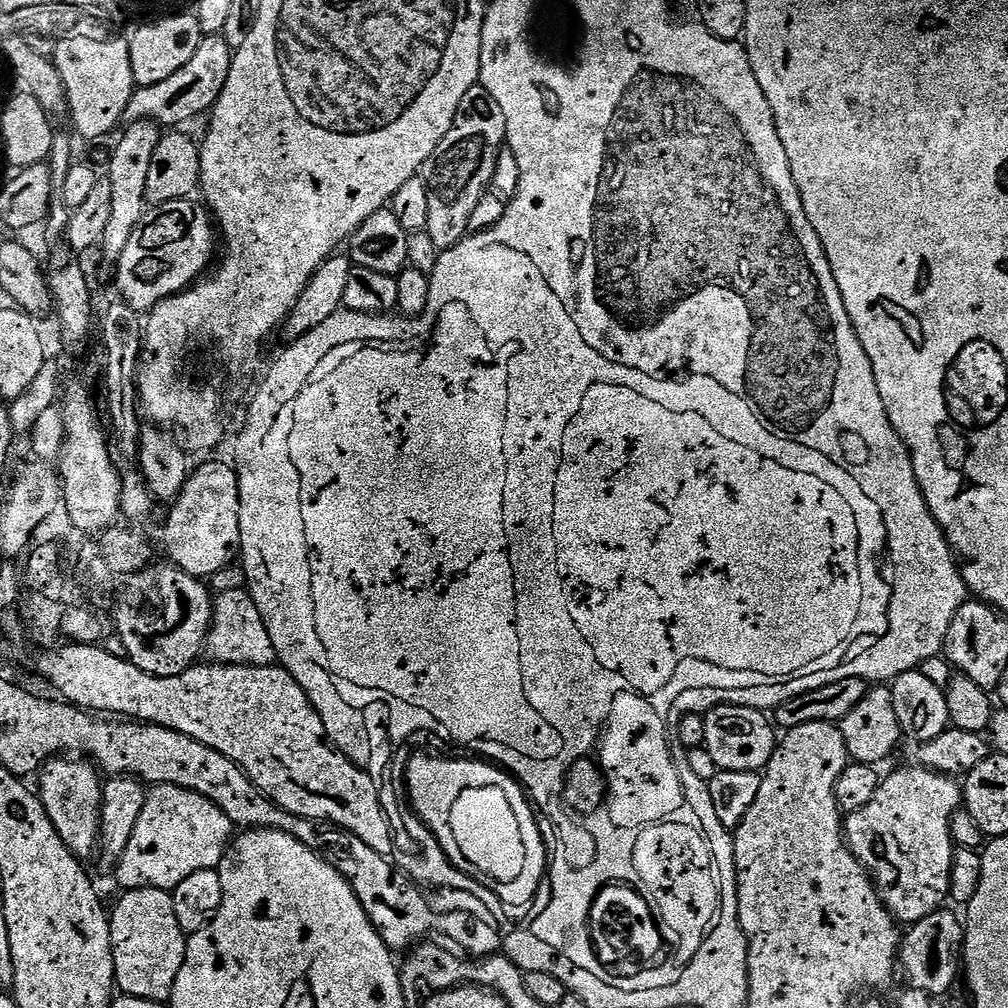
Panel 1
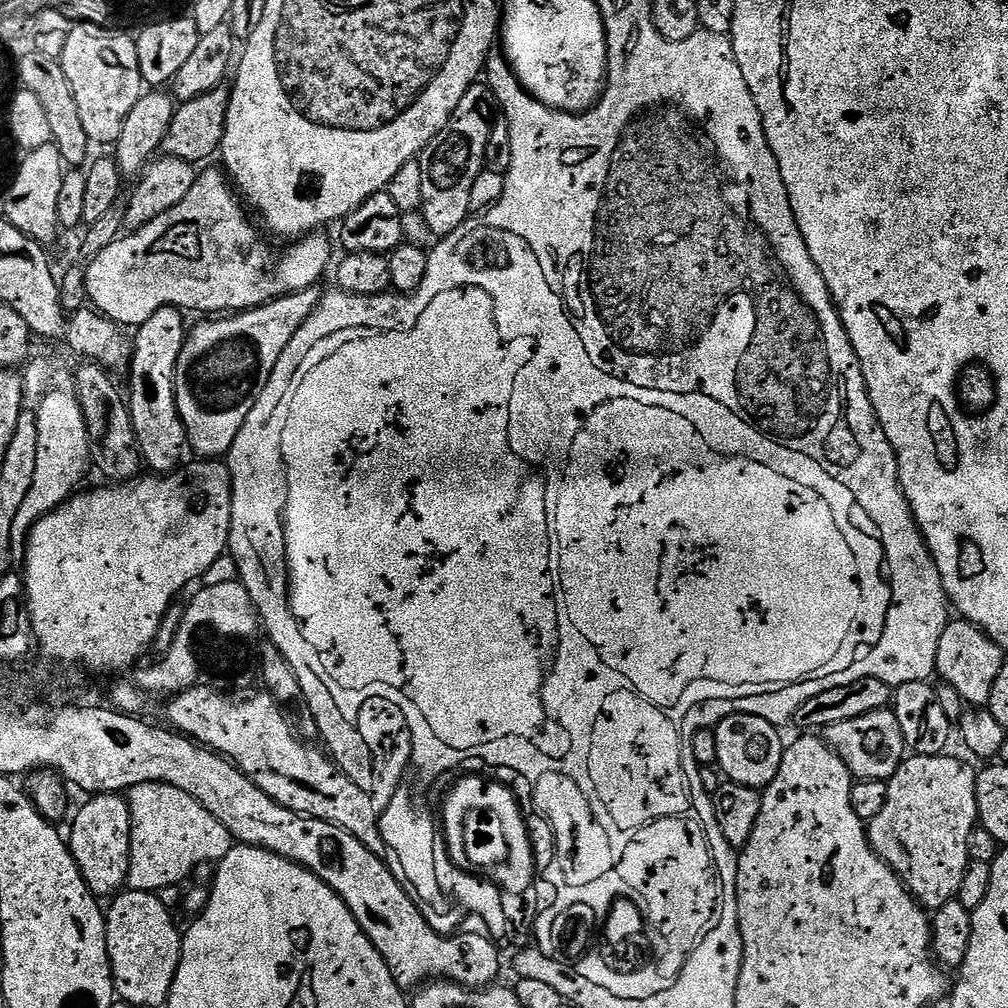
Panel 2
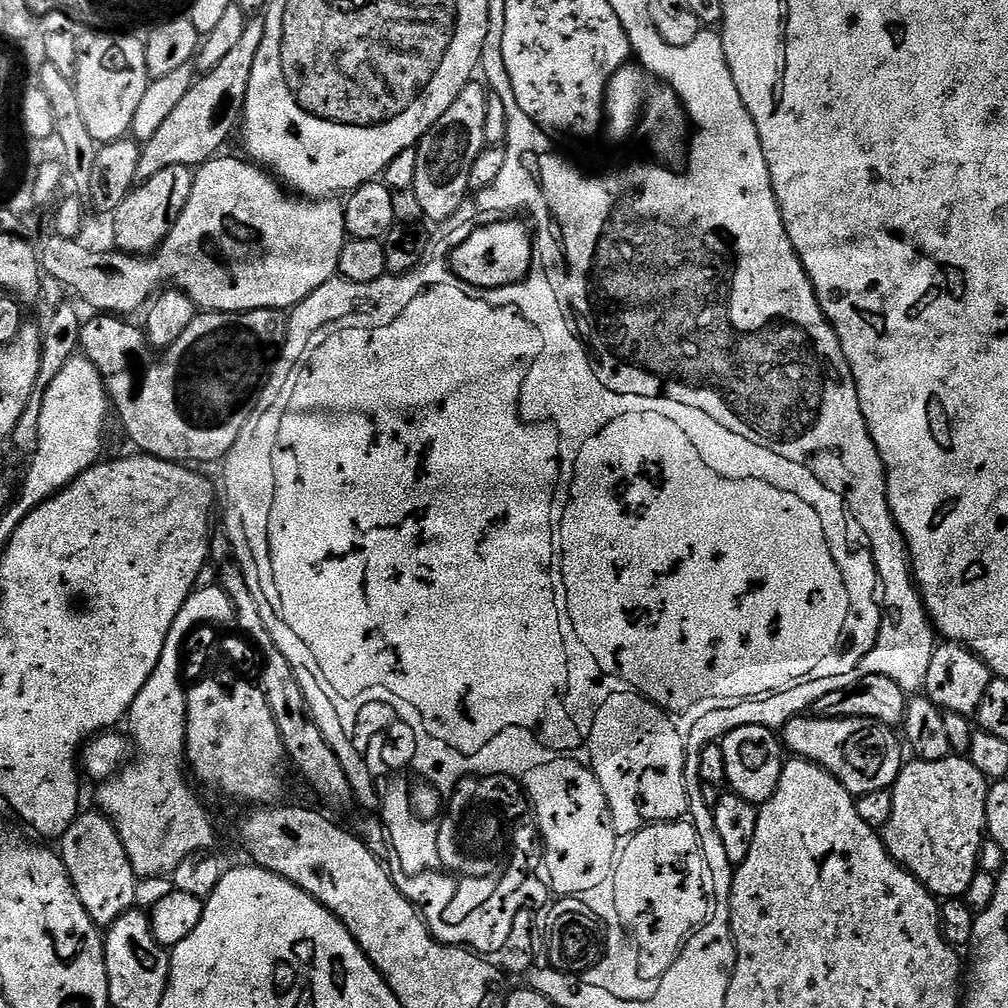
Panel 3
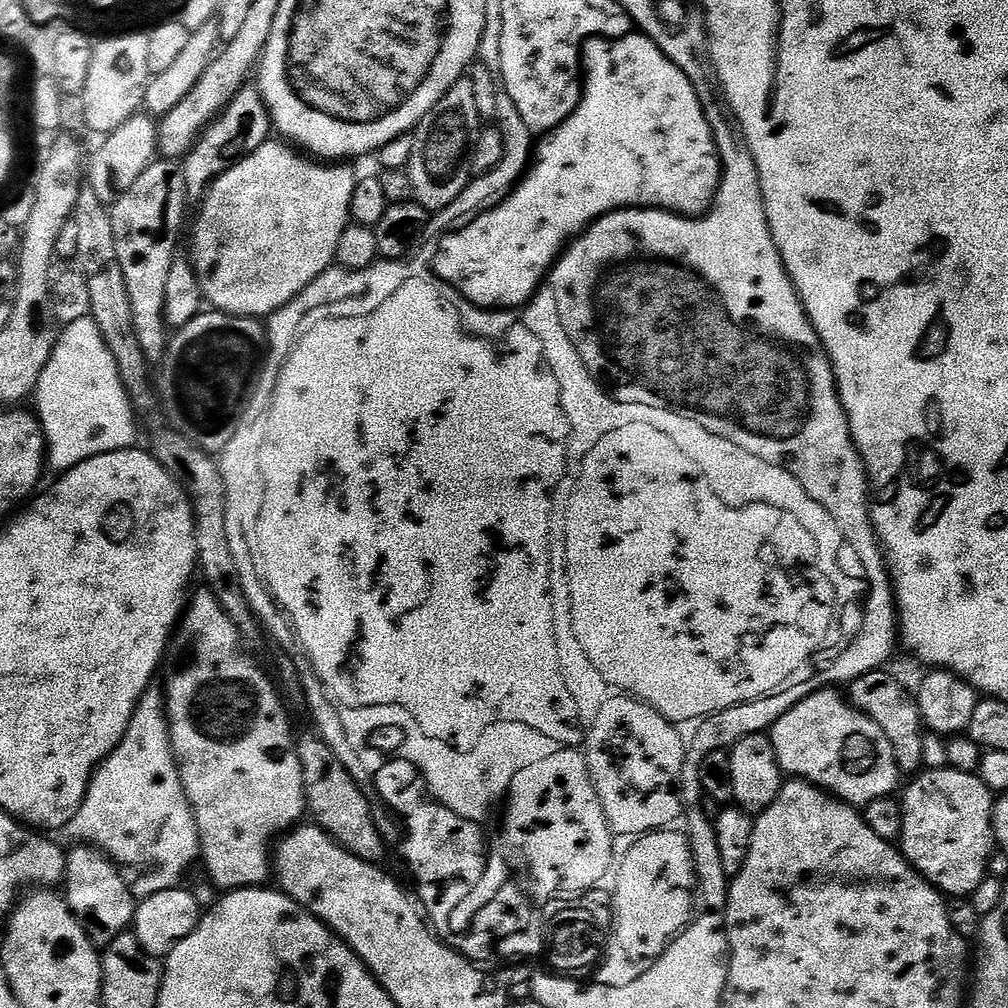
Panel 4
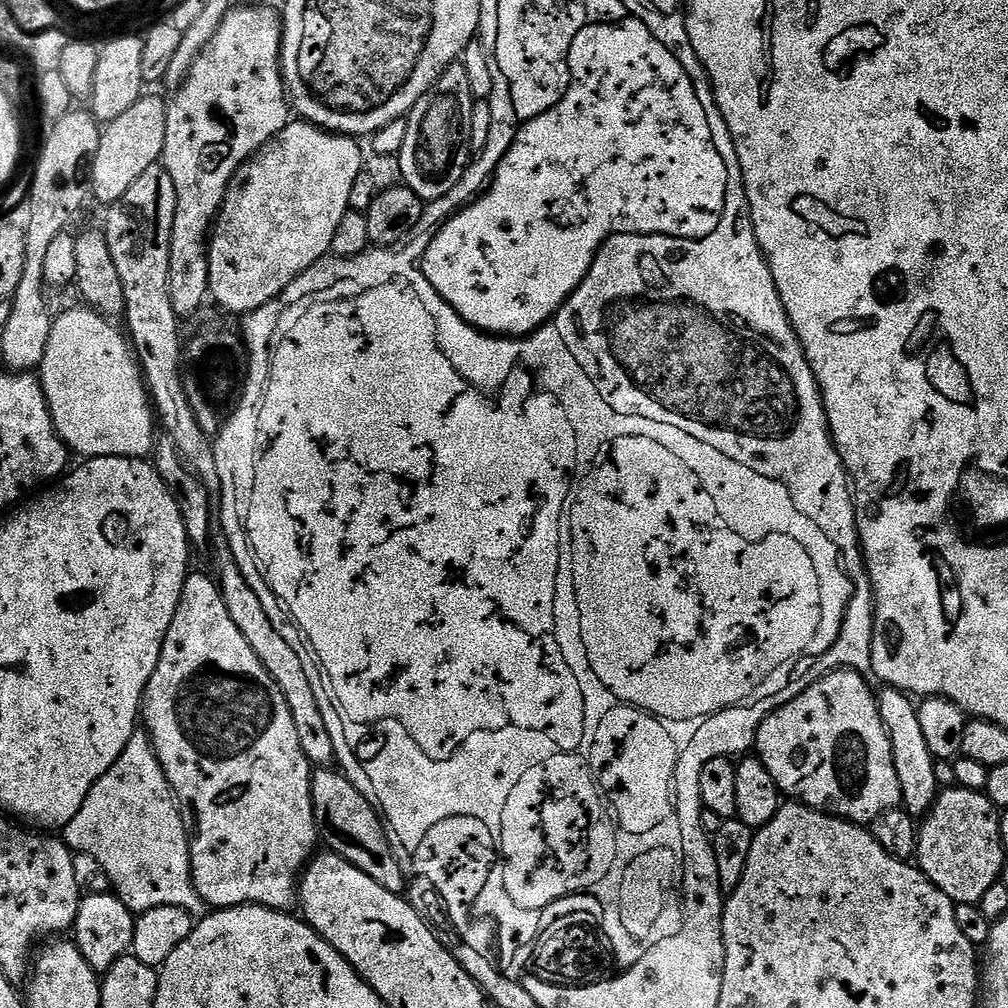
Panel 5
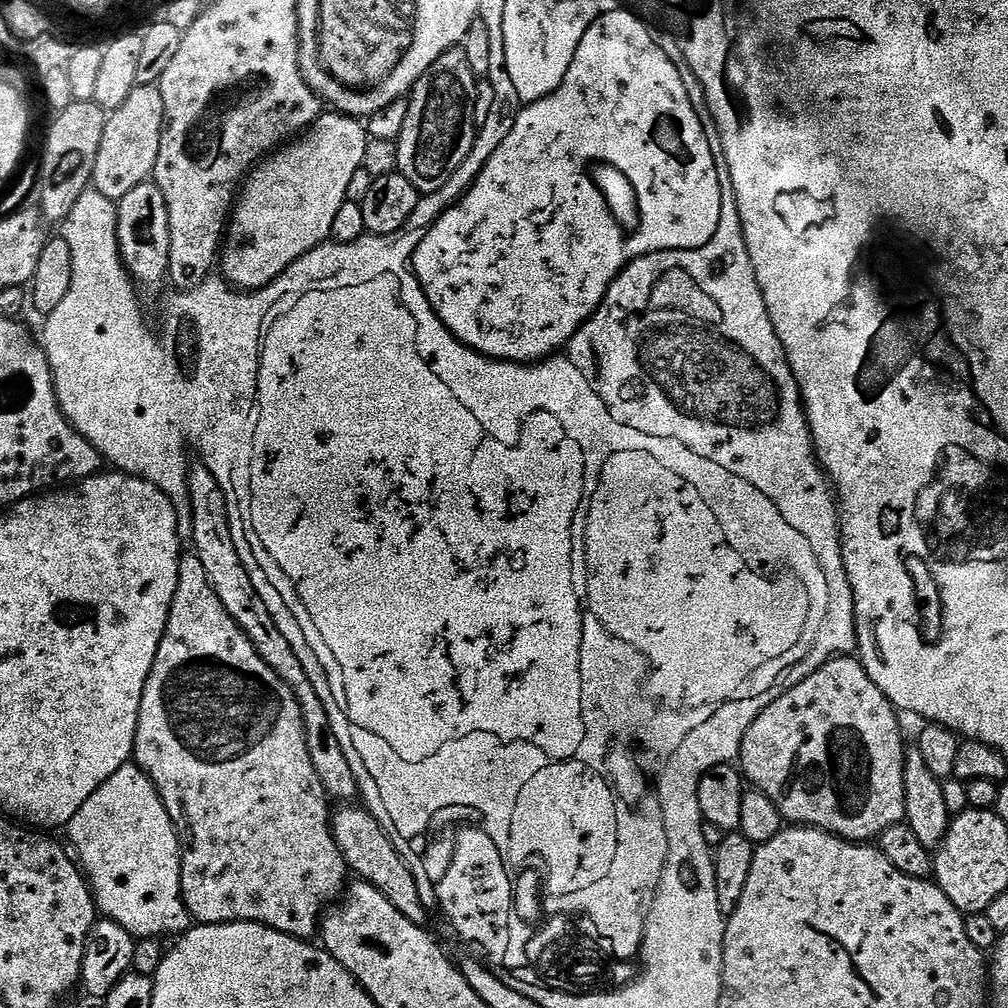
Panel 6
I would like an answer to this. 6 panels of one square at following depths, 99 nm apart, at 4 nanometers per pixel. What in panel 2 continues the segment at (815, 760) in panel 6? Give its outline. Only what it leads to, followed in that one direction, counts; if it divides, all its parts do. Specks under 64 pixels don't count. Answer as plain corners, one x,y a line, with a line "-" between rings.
892,710
867,712
846,722
834,722
823,729
822,739
846,762
856,780
887,781
905,759
906,747
898,718

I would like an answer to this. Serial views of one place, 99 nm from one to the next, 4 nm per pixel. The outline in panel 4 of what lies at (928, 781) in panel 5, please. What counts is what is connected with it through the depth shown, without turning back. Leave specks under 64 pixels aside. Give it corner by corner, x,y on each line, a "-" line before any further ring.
888,670
867,672
847,685
846,696
859,712
866,713
871,720
878,722
878,726
882,726
886,738
890,738
890,746
901,773
916,774
924,768
924,721
920,719
920,707
916,704
915,695
904,689
904,684
898,677
891,676

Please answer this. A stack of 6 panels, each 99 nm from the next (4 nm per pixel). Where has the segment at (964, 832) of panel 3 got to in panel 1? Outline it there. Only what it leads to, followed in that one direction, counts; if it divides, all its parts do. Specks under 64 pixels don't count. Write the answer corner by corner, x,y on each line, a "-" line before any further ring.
911,766
900,768
883,777
878,794
862,810
847,813
844,834
848,849
860,859
860,864
872,877
872,883
880,891
884,905
892,911
901,925
916,924
926,914
934,914
945,907
949,899
950,870
952,869
952,820
962,808
962,788
951,775
934,769

